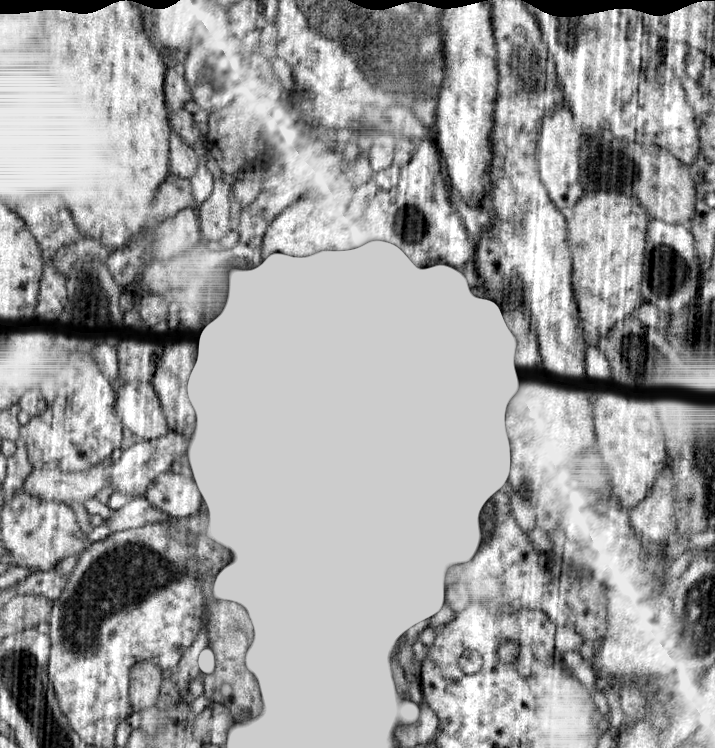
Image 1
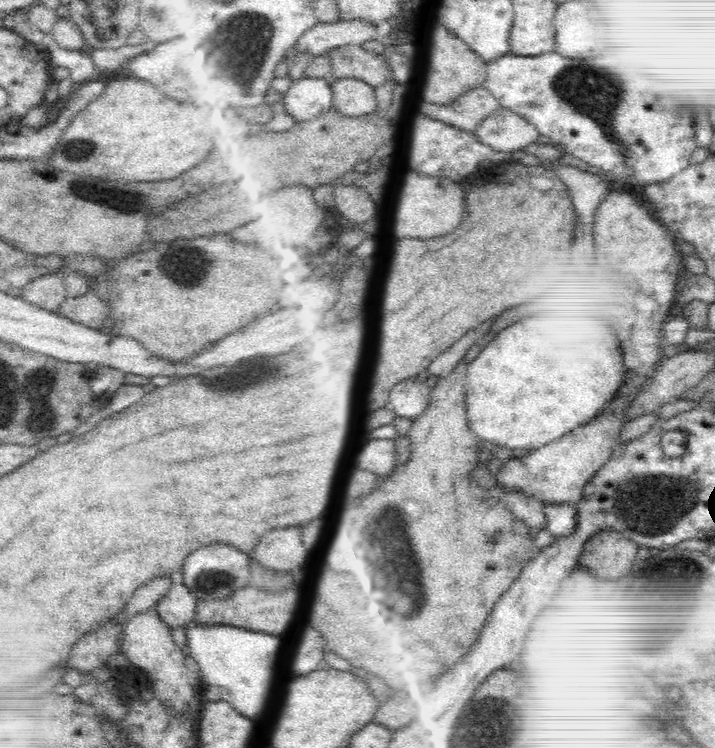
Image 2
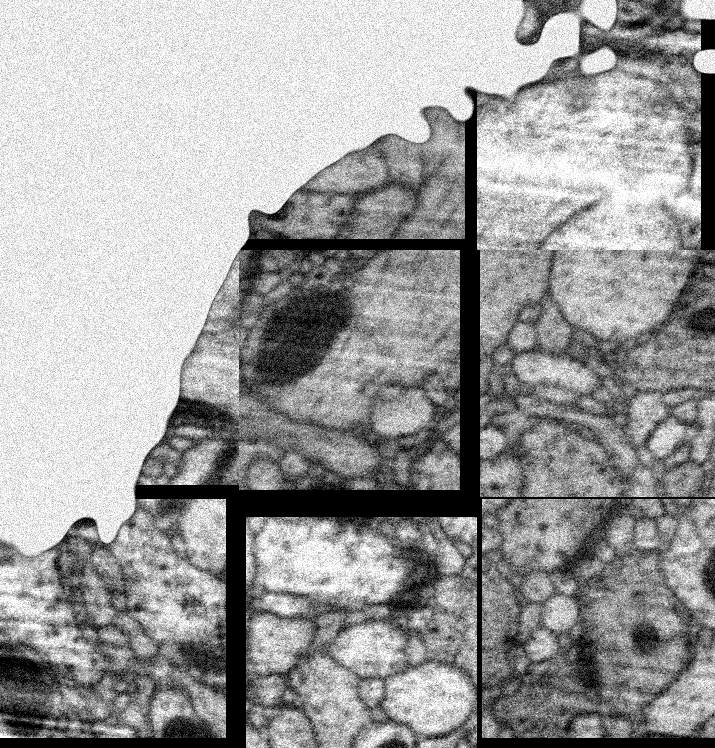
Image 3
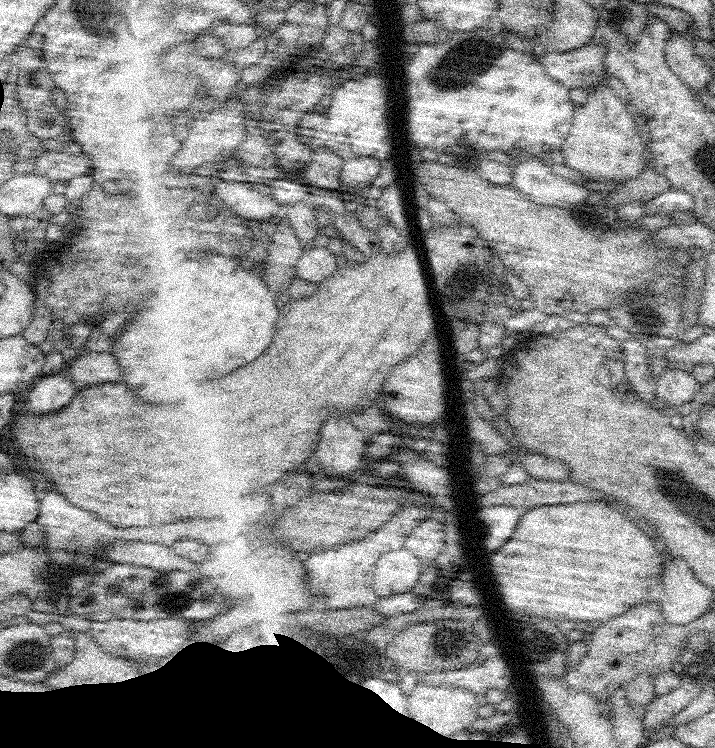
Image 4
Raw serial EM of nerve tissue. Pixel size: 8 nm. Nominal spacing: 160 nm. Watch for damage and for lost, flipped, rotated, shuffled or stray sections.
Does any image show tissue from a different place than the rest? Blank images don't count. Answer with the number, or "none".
1

